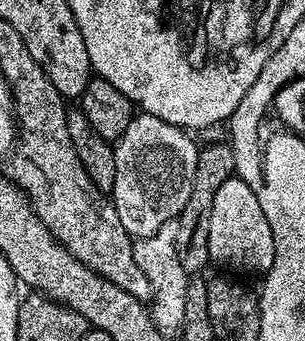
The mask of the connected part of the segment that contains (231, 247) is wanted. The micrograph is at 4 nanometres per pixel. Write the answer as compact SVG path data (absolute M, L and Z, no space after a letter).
M236 176L225 181L215 192L215 204L211 207L211 232L209 233L209 257L221 266L234 266L237 270L254 270L264 275L275 260L275 236L255 192L243 179Z

